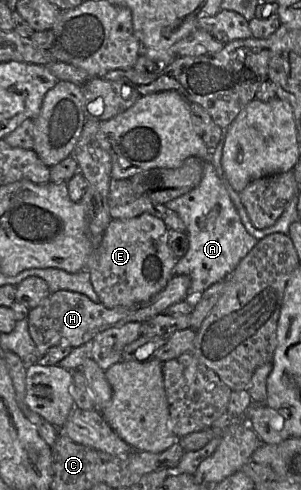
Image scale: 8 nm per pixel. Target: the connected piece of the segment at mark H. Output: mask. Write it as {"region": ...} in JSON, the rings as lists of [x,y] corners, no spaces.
{"region":[[[174,275],[157,294],[146,301],[127,306],[107,308],[100,302],[93,302],[79,292],[59,290],[51,293],[38,306],[30,309],[28,315],[29,333],[33,339],[38,357],[43,358],[48,350],[59,344],[72,348],[90,345],[93,338],[100,332],[121,326],[127,322],[144,322],[160,313],[170,305],[184,301],[190,288],[191,279],[188,275]]]}

